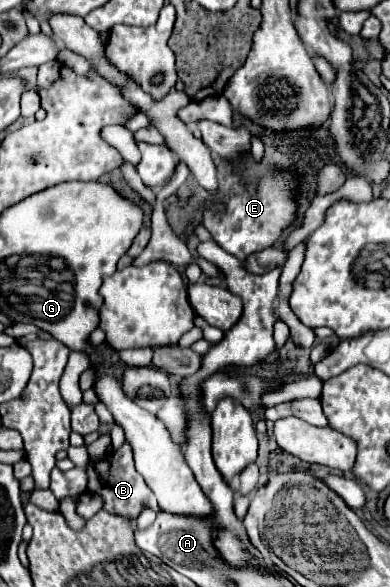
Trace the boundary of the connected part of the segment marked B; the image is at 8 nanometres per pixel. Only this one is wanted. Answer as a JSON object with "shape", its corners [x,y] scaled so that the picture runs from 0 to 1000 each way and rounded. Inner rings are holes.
{"shape":[[[321,753],[300,770],[290,770],[274,784],[264,784],[264,787],[233,787],[223,807],[228,807],[228,838],[233,838],[233,831],[244,831],[244,838],[259,842],[274,872],[285,872],[285,876],[310,876],[310,879],[326,876],[331,882],[351,882],[356,872],[362,872],[372,862],[382,862],[382,865],[392,865],[397,872],[408,872],[408,862],[403,862],[403,855],[397,855],[397,845],[392,845],[387,831],[372,825],[367,811],[362,811],[362,807],[346,801],[346,794],[341,794],[336,760],[331,760],[326,753]],[[244,811],[259,814],[259,825],[254,825],[254,828],[249,828],[244,821],[233,825],[233,814],[244,814]]]}

